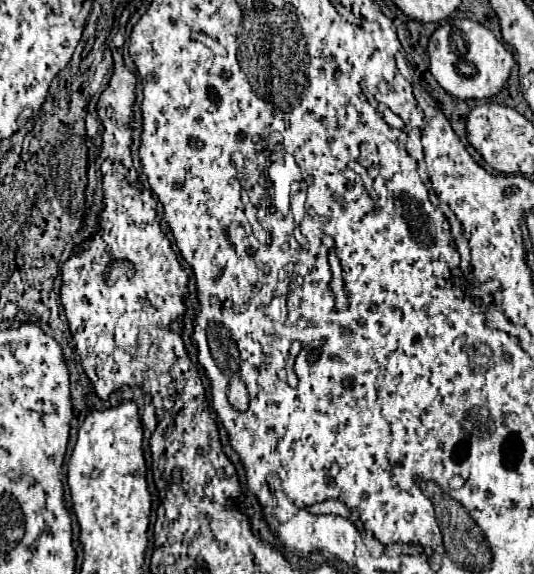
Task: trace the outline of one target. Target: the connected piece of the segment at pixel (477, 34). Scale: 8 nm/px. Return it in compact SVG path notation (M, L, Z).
M445 19L429 37L429 69L437 83L457 99L487 99L501 91L513 67L513 55L495 35L471 19Z

